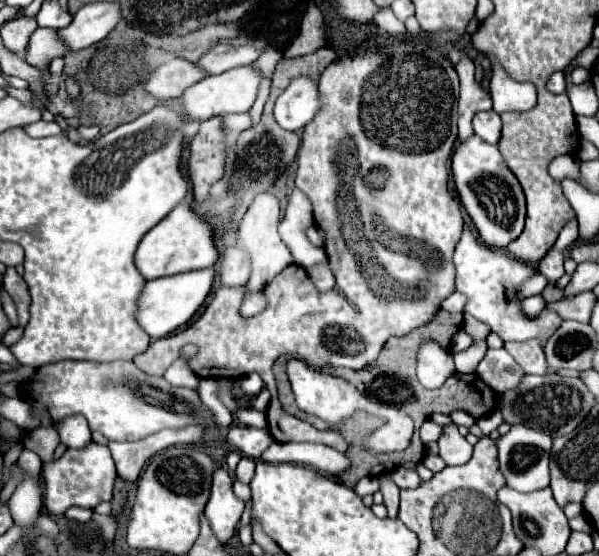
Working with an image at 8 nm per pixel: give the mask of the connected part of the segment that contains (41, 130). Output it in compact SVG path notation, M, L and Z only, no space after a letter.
M36 121L32 125L26 125L24 131L30 135L30 137L48 137L48 135L58 135L62 133L60 125L58 123L48 123L48 121Z

